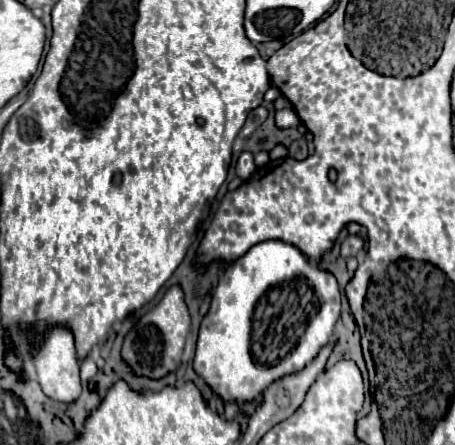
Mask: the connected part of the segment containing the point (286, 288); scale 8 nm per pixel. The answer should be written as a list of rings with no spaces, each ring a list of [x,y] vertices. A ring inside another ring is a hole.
[[[266,240],[252,246],[242,258],[226,268],[220,276],[218,286],[212,294],[210,310],[202,320],[194,370],[204,378],[204,382],[220,396],[224,402],[244,400],[252,402],[256,394],[260,394],[270,382],[280,376],[302,370],[318,350],[330,342],[332,328],[340,318],[340,290],[336,278],[330,272],[320,270],[316,264],[310,264],[308,258],[294,246],[280,240]],[[280,264],[298,264],[288,274],[290,278],[282,278],[280,290]]]

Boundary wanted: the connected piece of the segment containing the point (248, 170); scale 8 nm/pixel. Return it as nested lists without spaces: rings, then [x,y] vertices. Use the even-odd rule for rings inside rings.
[[[250,152],[240,154],[238,164],[236,164],[236,174],[240,176],[240,180],[248,180],[252,174],[256,172],[256,164],[254,164],[254,156]]]

